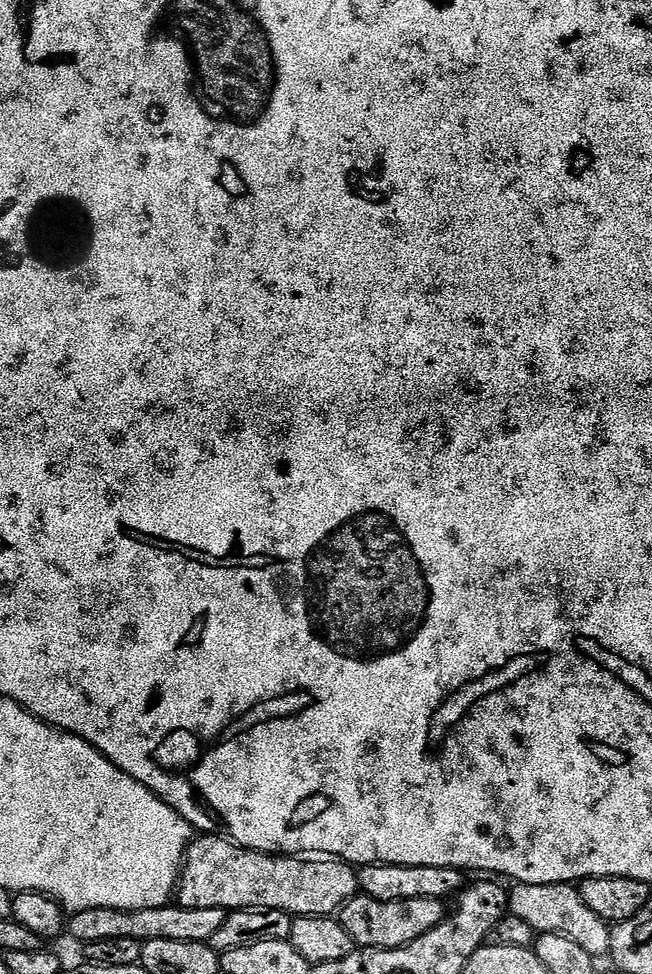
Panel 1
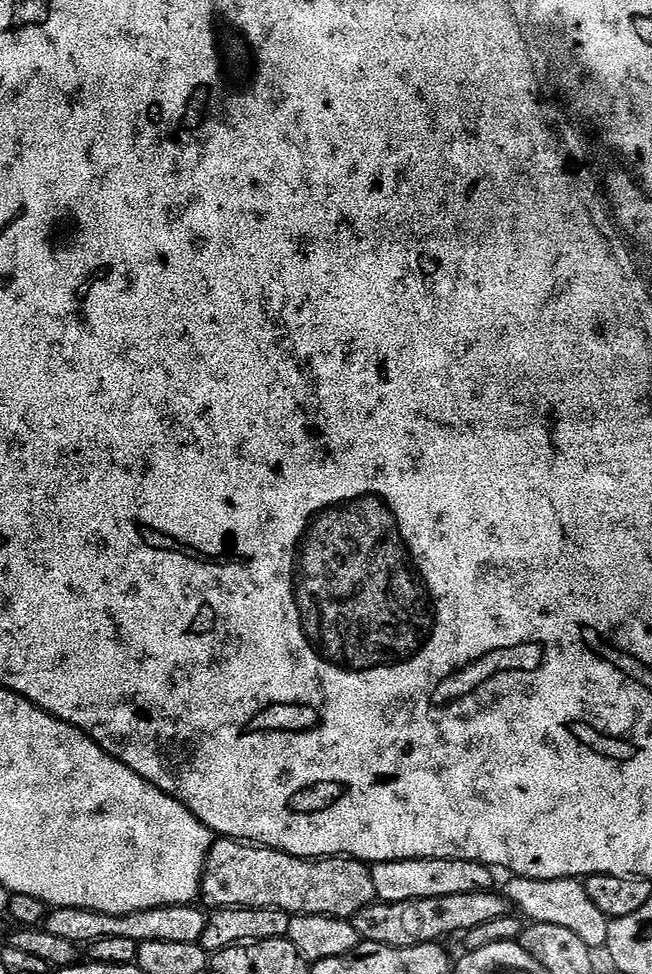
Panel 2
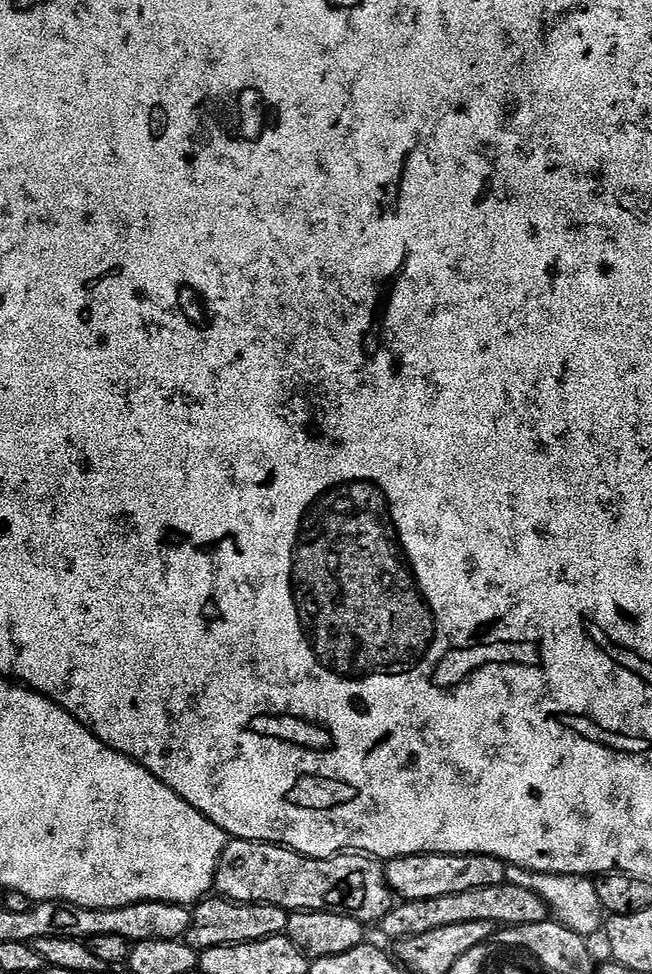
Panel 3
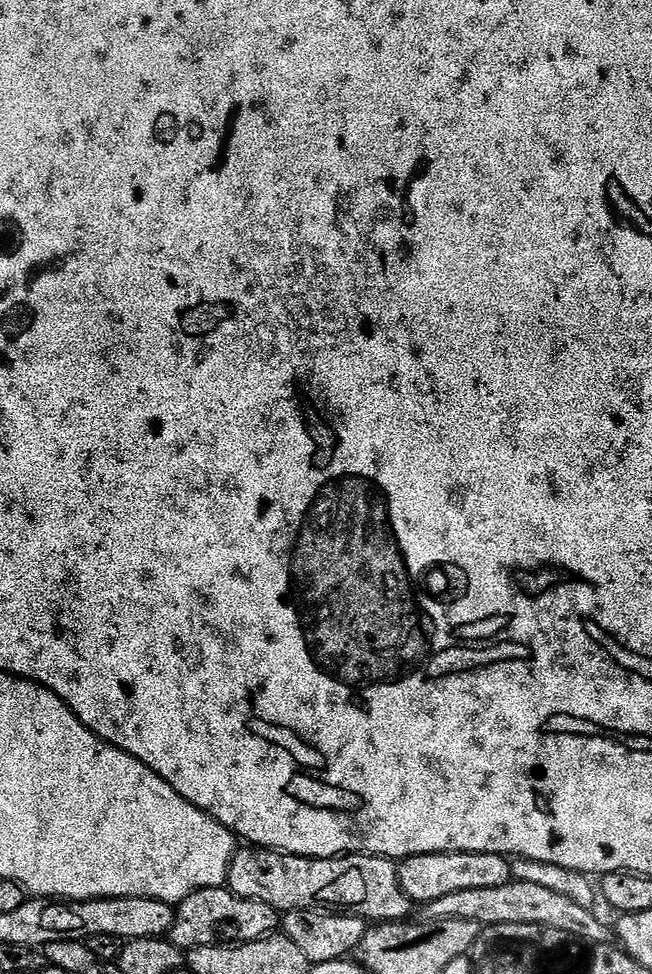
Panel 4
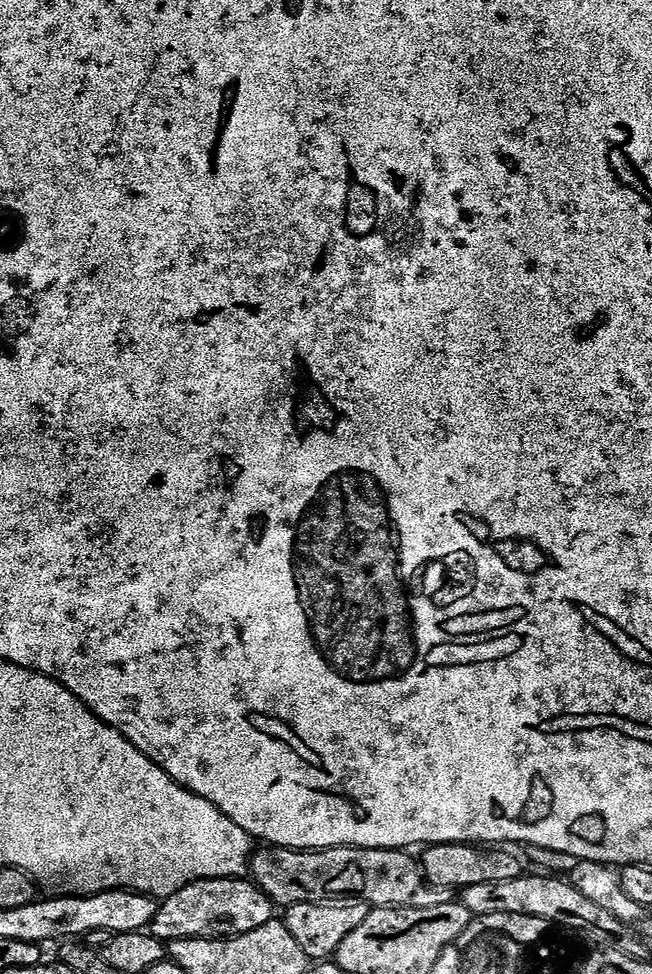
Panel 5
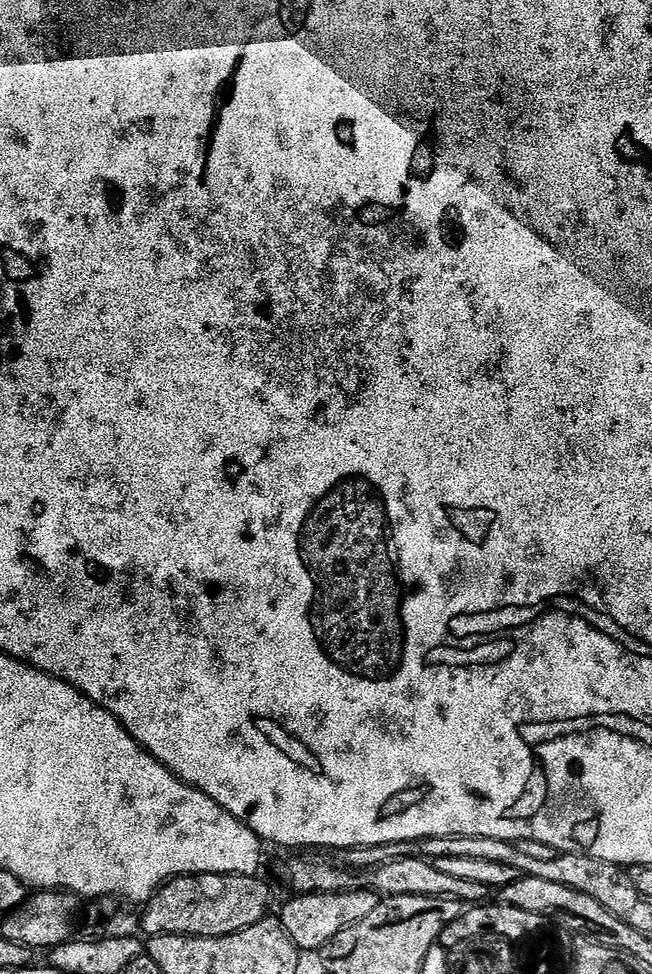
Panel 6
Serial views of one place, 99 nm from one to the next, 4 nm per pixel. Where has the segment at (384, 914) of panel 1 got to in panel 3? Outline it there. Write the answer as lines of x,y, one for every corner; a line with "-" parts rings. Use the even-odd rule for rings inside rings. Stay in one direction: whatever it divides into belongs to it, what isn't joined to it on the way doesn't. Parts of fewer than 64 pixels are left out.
504,883
502,886
486,886
483,890
465,890
462,894
446,894
442,898
406,900
397,903
378,921
378,929
389,942
405,940
411,936
426,934
426,930
438,930
442,926
458,926
462,922
490,922
497,926
526,926
530,922
549,919
549,906
538,894
525,887

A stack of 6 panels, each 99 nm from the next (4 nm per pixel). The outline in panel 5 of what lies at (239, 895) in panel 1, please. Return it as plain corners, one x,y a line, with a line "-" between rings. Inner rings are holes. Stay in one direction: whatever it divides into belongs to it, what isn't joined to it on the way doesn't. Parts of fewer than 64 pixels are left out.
264,846
253,851
250,861
251,879
272,900
273,905
287,906
314,902
323,904
333,898
359,898
372,908
418,908
435,904
450,904
454,900
451,888
434,888
422,879
419,863
411,860
407,851
399,848
321,848
319,850
301,850
299,848
277,848

